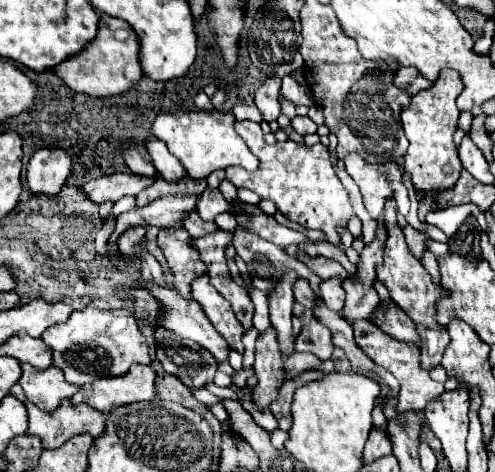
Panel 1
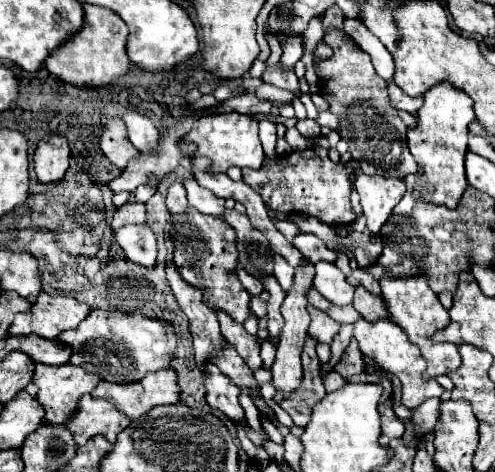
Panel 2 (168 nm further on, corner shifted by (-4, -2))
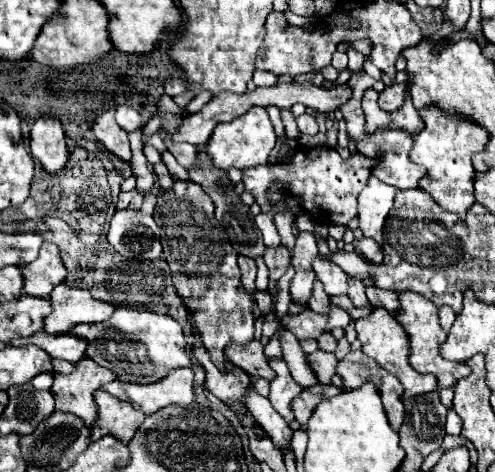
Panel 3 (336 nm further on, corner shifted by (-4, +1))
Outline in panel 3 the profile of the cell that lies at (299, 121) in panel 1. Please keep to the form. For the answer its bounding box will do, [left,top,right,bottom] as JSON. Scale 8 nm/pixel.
[296,114,318,134]

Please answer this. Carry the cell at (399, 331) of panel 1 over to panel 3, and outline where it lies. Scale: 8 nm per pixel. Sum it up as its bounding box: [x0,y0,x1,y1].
[348,278,368,306]

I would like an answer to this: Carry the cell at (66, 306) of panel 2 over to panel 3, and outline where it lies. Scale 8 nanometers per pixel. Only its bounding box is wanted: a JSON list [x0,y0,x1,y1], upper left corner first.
[44,284,114,334]

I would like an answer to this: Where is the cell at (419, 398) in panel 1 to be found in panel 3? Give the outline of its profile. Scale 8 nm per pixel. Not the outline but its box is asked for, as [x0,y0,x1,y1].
[356,308,436,400]

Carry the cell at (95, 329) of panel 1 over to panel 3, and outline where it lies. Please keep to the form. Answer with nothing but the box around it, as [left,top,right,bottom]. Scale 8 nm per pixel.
[72,306,192,384]

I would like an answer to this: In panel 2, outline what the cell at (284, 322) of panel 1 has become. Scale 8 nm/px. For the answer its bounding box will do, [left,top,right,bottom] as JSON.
[274,255,294,291]

